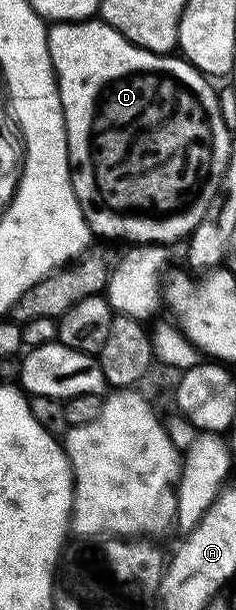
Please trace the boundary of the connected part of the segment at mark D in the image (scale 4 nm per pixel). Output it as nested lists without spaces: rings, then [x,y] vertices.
[[[82,20],[80,22],[56,22],[47,31],[47,47],[49,48],[49,56],[51,57],[51,67],[55,70],[55,82],[59,85],[59,99],[61,100],[61,108],[63,109],[63,126],[67,129],[67,160],[71,163],[71,183],[75,189],[75,195],[84,207],[91,208],[96,206],[97,209],[103,210],[106,206],[112,206],[115,210],[127,210],[123,212],[163,212],[168,206],[169,209],[175,210],[179,206],[179,202],[175,198],[187,198],[199,185],[203,182],[203,177],[211,170],[211,145],[215,142],[215,122],[220,121],[219,116],[219,96],[216,87],[211,87],[210,81],[205,80],[204,75],[200,74],[186,58],[182,56],[172,56],[171,54],[154,54],[152,50],[146,50],[140,46],[134,46],[128,38],[121,36],[121,32],[113,29],[108,22],[102,20]]]

